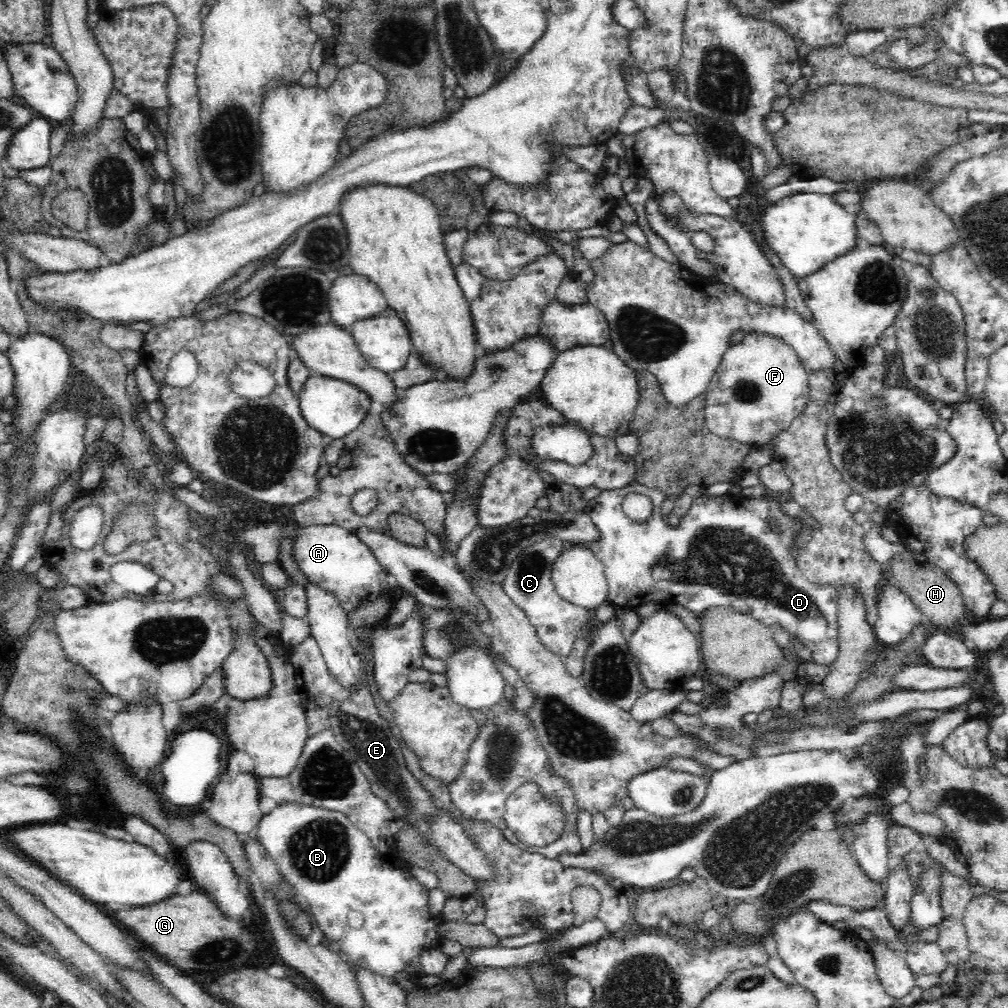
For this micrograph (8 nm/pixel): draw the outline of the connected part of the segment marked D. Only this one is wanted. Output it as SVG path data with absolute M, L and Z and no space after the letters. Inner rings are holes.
M633 481L618 490L603 490L585 504L584 511L590 515L594 526L600 531L600 538L580 545L589 547L604 565L609 586L608 598L616 608L636 608L646 602L661 602L666 607L674 603L700 615L713 606L732 607L736 612L750 615L771 628L785 628L812 650L812 662L834 662L840 648L837 591L829 581L812 584L797 567L794 538L801 530L800 518L784 514L780 510L779 502L773 498L748 498L741 494L702 494L693 499L686 514L679 517L678 526L673 527L661 513L664 498L665 494L660 489ZM630 493L650 497L653 511L646 522L638 523L624 514L623 498ZM772 518L777 520L779 531L772 531Z

